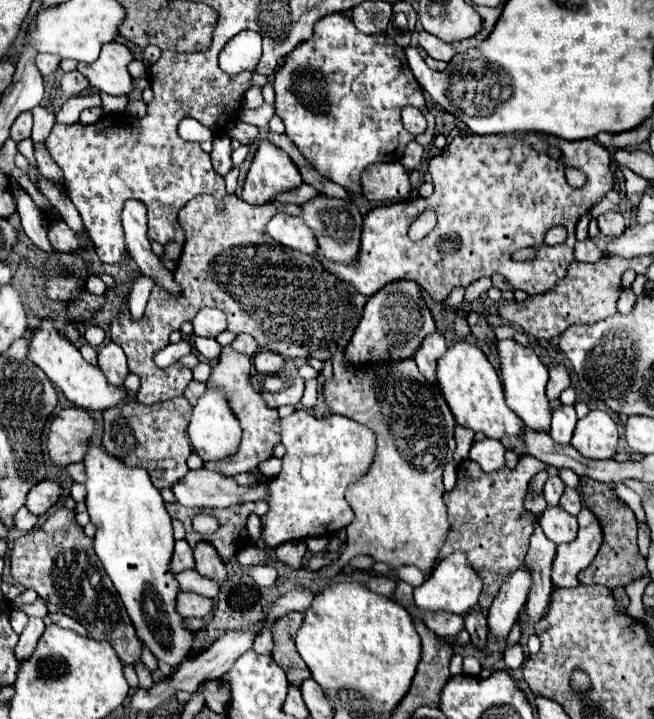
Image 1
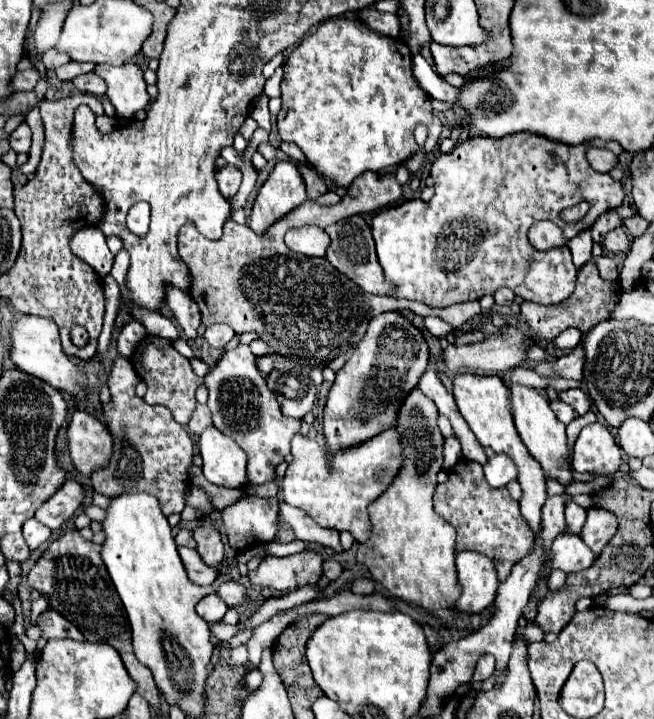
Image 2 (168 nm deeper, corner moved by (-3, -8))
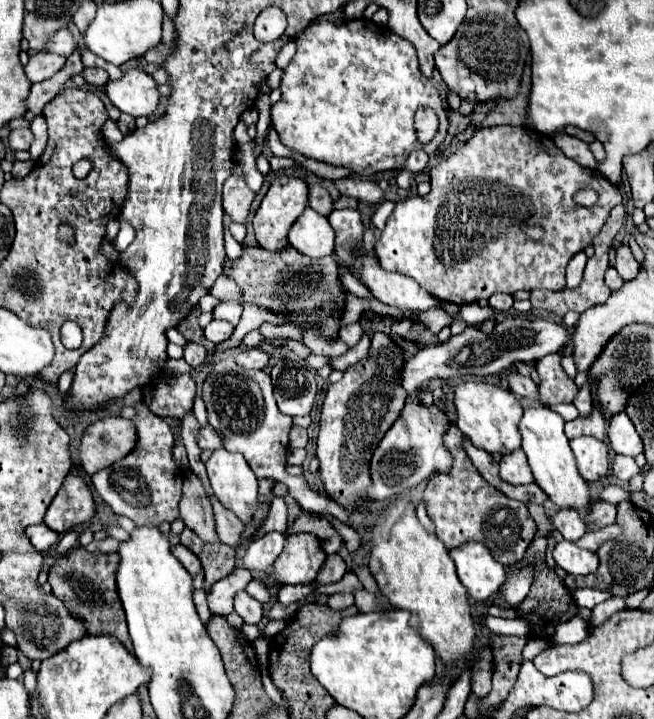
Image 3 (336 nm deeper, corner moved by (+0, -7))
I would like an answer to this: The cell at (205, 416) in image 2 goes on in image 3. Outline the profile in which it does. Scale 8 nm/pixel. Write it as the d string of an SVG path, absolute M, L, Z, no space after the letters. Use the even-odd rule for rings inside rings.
M211 424L201 426L201 430L199 430L199 434L197 434L197 444L199 444L199 448L203 448L203 450L213 450L213 448L221 448L221 446L223 446L219 434L213 430Z

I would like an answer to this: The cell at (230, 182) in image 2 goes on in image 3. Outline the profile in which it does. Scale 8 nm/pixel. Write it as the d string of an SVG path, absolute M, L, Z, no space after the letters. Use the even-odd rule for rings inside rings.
M231 174L225 180L225 186L223 186L223 208L231 216L233 222L245 224L245 218L249 214L249 204L253 200L253 196L255 194L247 188L247 184L243 182L241 176Z

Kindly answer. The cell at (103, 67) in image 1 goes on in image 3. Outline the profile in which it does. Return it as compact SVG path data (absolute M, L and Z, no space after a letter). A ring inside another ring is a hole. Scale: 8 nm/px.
M127 70L123 78L109 80L105 92L115 108L131 116L151 116L159 104L157 84L143 70Z

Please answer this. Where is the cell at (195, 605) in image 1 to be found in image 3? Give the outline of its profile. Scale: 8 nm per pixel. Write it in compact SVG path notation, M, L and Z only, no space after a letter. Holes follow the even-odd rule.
M235 568L235 572L229 578L223 578L219 582L213 584L211 592L207 592L207 604L211 614L219 614L219 616L227 616L233 612L233 596L235 592L243 590L249 580L251 580L251 572L245 568Z

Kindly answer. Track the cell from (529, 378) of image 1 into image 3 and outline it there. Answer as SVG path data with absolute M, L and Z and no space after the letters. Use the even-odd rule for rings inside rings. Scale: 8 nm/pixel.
M533 406L527 408L521 422L519 422L519 432L523 438L523 452L529 458L531 472L535 476L535 482L541 486L541 490L559 506L559 508L573 508L581 514L583 522L587 522L587 512L589 512L589 486L587 482L579 476L577 466L575 466L575 456L569 448L569 440L563 432L563 418L547 406Z

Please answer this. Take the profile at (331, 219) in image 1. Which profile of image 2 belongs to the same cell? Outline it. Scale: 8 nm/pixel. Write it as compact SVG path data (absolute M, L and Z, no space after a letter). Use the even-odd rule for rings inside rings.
M352 215L348 219L342 219L342 221L326 227L326 233L332 239L326 257L340 273L344 273L348 279L352 279L356 285L360 285L368 293L392 295L392 285L388 285L388 281L384 279L384 271L380 269L380 263L378 263L378 257L376 257L370 227L366 225L366 221L360 215Z

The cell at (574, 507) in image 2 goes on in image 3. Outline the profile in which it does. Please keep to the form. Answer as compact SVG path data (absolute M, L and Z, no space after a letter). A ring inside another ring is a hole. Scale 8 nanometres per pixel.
M565 508L565 510L559 510L555 516L553 516L553 528L559 530L563 534L565 540L579 540L583 534L585 534L585 522L579 518L579 514L571 508Z

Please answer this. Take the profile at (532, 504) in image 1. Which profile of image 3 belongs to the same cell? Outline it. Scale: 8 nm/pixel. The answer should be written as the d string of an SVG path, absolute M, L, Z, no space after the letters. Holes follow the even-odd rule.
M469 380L455 386L455 408L457 408L457 426L471 438L471 442L493 454L509 454L521 448L521 434L517 432L517 420L521 420L521 404L511 390L505 390L491 382Z

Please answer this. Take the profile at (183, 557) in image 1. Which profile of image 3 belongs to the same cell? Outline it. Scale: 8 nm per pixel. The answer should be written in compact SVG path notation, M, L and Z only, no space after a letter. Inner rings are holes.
M177 544L173 548L173 556L185 566L185 570L193 576L193 586L195 588L203 588L203 568L201 568L201 562L199 558L189 550L185 548L183 544Z

